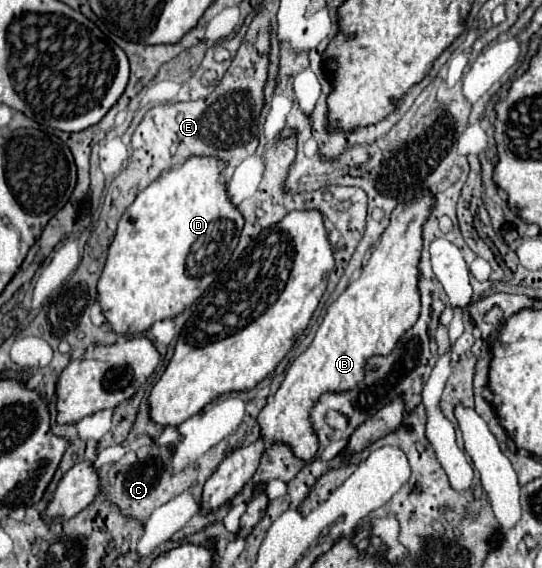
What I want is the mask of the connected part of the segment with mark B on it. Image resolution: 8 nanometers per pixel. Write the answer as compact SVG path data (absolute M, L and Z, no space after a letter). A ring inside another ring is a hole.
M419 192L411 204L399 204L391 214L391 224L383 232L379 246L371 252L359 278L329 306L311 346L295 358L289 366L279 390L267 398L265 408L257 416L263 442L283 442L293 454L311 462L317 454L319 442L311 426L311 408L325 392L353 390L365 378L365 364L371 356L387 356L399 338L419 318L419 258L421 258L421 230L433 206L433 194Z

